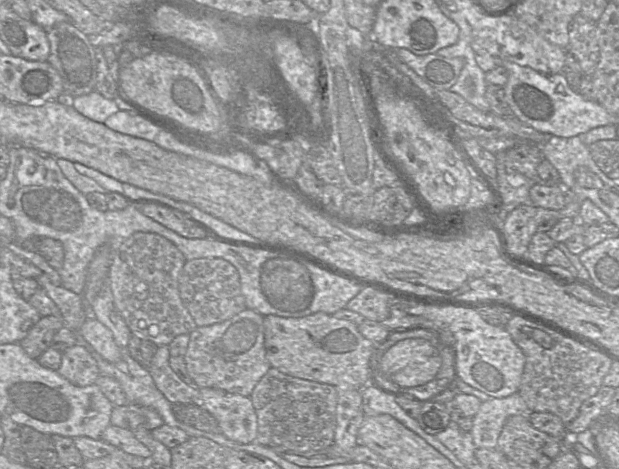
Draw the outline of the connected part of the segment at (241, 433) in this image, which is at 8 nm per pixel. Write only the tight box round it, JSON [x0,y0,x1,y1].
[198,388,256,443]

